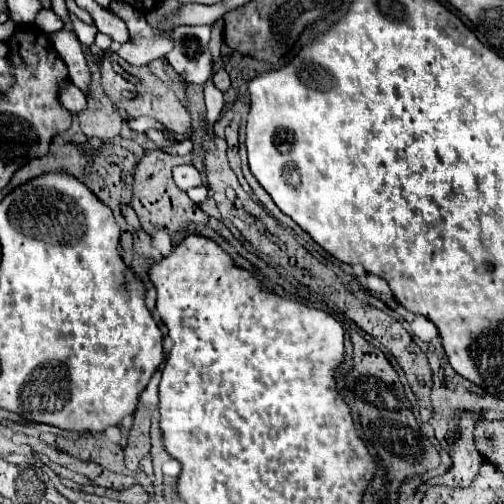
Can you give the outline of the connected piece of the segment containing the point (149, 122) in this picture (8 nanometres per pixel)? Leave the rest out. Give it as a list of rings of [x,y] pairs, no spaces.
[[[144,116],[138,119],[129,119],[127,123],[132,130],[139,133],[144,133],[150,128],[155,128],[156,130],[163,132],[165,138],[167,138],[170,142],[177,143],[176,140],[167,132],[167,130],[164,129],[163,125],[151,117]]]

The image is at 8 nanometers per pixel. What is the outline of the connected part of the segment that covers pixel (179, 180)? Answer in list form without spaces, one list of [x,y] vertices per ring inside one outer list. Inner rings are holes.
[[[175,166],[173,170],[173,180],[181,190],[189,190],[193,186],[203,184],[203,176],[195,166]]]

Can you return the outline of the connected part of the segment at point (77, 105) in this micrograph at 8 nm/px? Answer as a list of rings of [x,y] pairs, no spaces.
[[[67,84],[67,88],[61,90],[59,100],[61,100],[61,104],[63,104],[67,110],[71,110],[71,112],[75,112],[75,114],[79,114],[79,112],[83,112],[83,110],[87,108],[85,94],[83,94],[77,86],[73,86],[73,84]]]

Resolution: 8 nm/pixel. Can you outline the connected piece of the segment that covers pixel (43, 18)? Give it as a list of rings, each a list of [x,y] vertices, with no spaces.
[[[41,10],[37,14],[37,18],[35,18],[35,24],[37,24],[37,28],[41,28],[47,34],[53,34],[53,32],[57,32],[57,30],[63,28],[61,18],[53,10]]]

